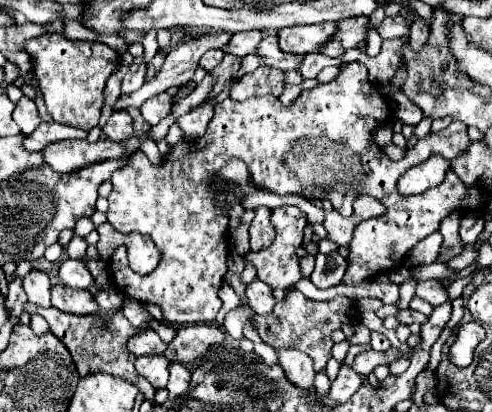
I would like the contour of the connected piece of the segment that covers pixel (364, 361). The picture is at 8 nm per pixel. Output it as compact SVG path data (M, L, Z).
M389 349L387 353L377 353L377 351L363 351L355 357L355 363L353 363L353 371L367 377L377 365L389 365L393 359L401 357L401 353L397 349Z

